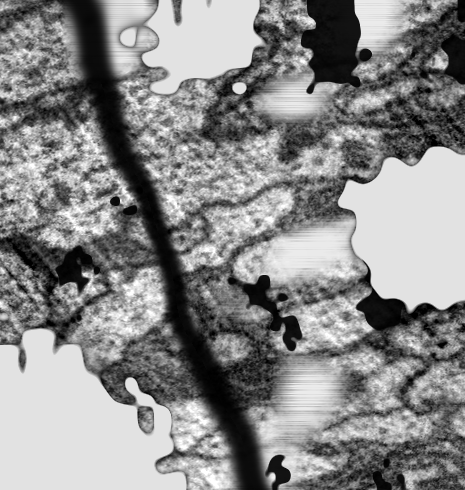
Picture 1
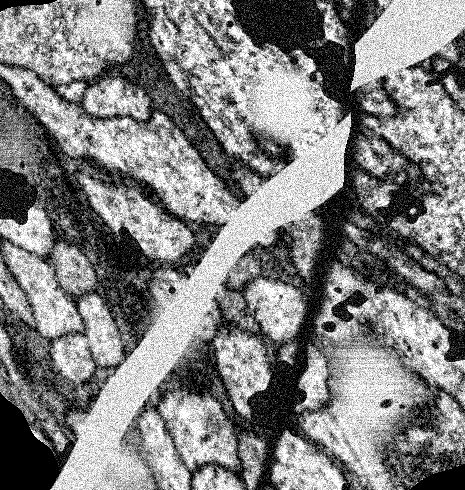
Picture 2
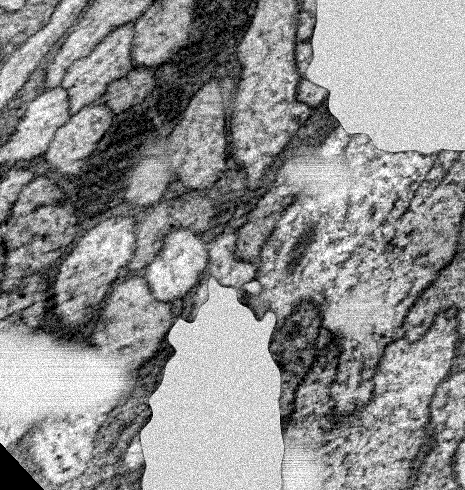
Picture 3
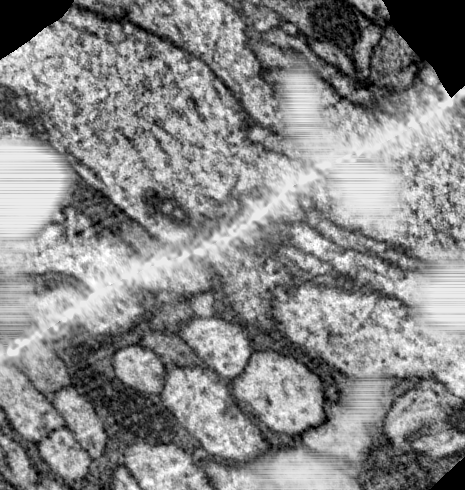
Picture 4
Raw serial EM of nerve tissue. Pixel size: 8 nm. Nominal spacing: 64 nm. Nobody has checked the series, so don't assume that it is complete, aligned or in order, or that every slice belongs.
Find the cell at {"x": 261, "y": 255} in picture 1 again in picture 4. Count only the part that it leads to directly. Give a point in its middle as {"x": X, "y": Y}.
{"x": 225, "y": 349}

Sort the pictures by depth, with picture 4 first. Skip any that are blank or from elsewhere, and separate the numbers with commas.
4, 2, 3, 1

